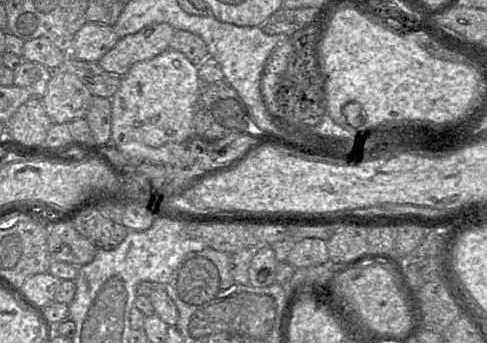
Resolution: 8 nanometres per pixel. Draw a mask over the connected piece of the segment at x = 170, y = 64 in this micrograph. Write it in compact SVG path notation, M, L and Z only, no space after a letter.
M168 48L156 57L135 63L121 77L121 85L111 97L113 145L138 141L150 147L180 143L195 137L193 118L200 95L198 67L182 52Z

